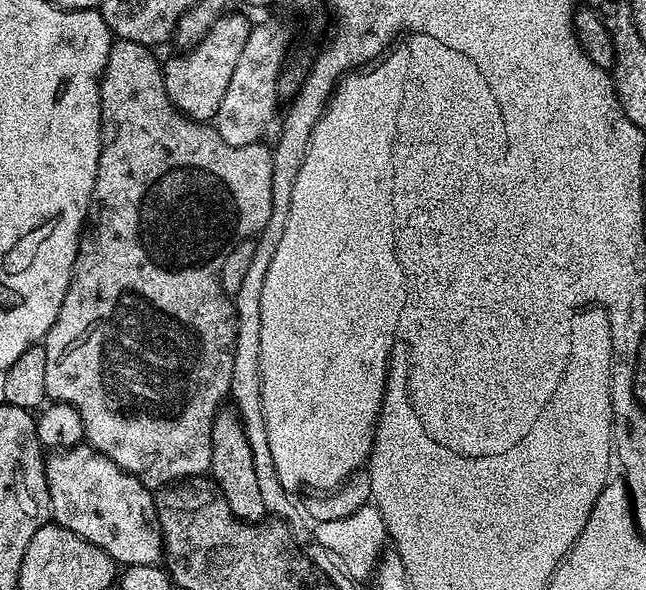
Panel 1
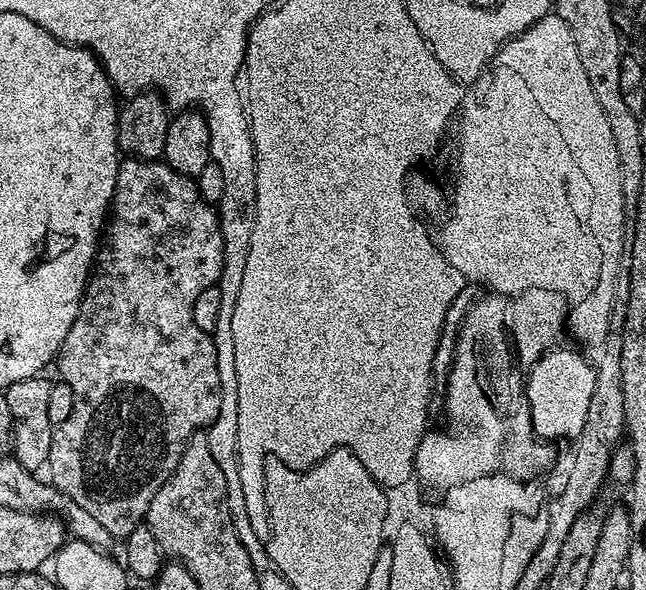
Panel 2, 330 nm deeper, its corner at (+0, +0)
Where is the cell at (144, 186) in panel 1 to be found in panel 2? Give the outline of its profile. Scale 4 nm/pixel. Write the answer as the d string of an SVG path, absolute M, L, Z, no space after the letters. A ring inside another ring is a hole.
M121 159L110 215L107 217L102 239L96 249L96 258L88 277L88 284L84 288L84 297L80 299L80 309L74 318L74 326L70 326L70 334L66 334L58 353L59 379L68 384L70 390L74 390L74 410L70 410L70 420L53 427L46 465L51 484L68 498L78 502L78 506L82 506L86 514L102 522L102 526L106 526L106 530L113 538L127 538L134 529L145 523L154 494L158 494L160 487L172 477L172 471L178 466L188 441L201 430L207 429L208 425L214 422L214 418L218 418L218 410L222 406L218 354L211 335L199 329L194 322L194 302L202 291L212 285L219 285L223 265L224 246L220 217L217 209L200 193L195 179L176 172L169 164L160 160ZM78 420L96 420L96 424L76 425Z

